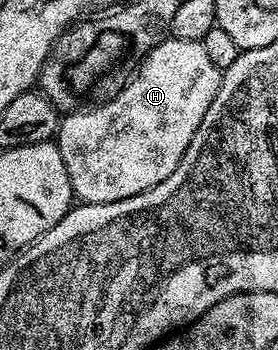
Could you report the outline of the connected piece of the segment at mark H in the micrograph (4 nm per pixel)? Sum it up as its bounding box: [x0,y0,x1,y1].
[57,36,223,203]

